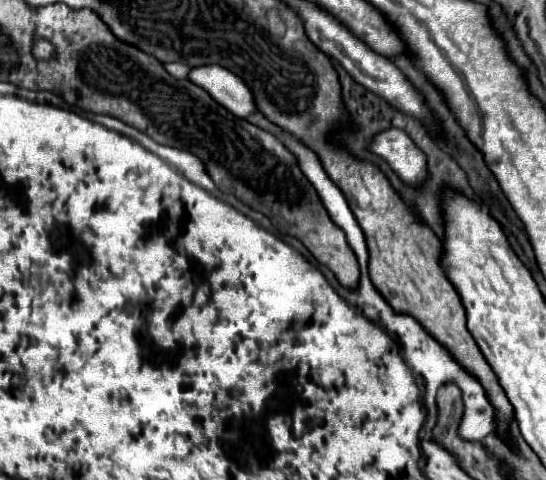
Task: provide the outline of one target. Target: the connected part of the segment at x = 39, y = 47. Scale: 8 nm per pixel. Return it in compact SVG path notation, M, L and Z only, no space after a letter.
M44 38L34 40L32 52L34 52L34 58L38 58L38 60L48 60L48 58L56 56L56 48L52 44L48 44Z

